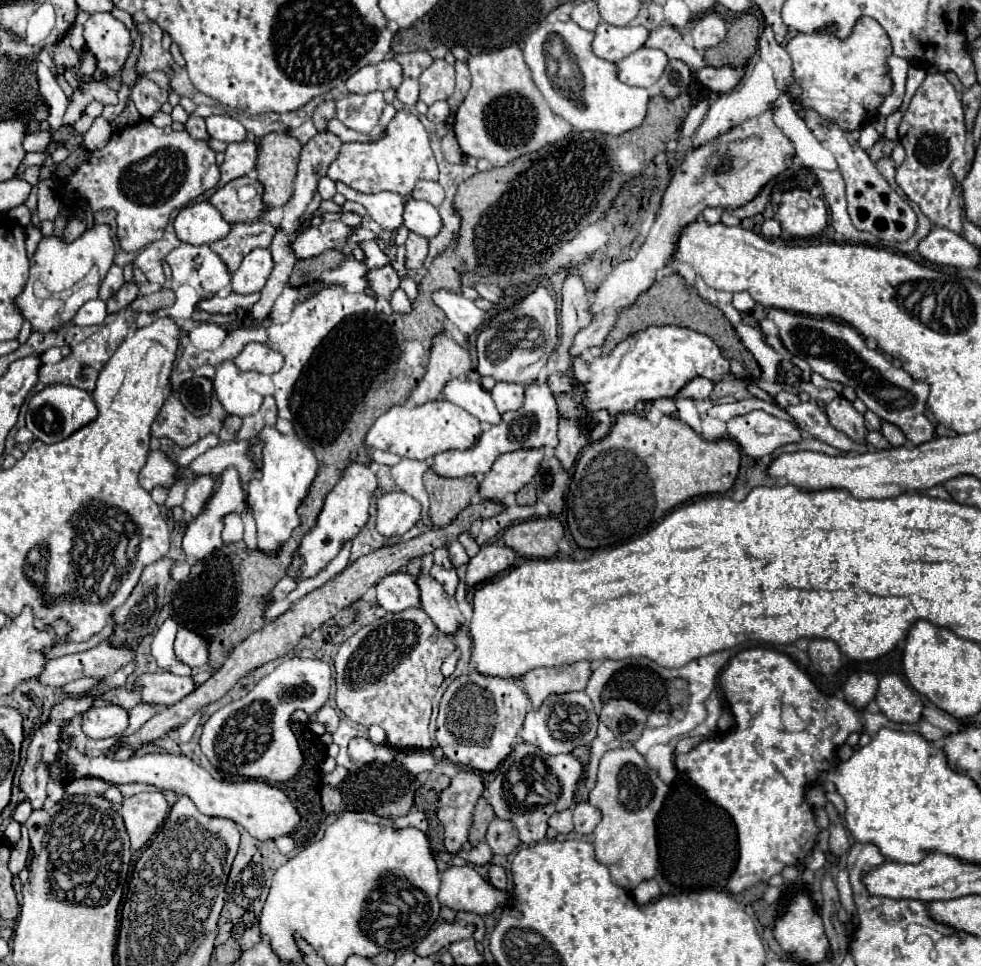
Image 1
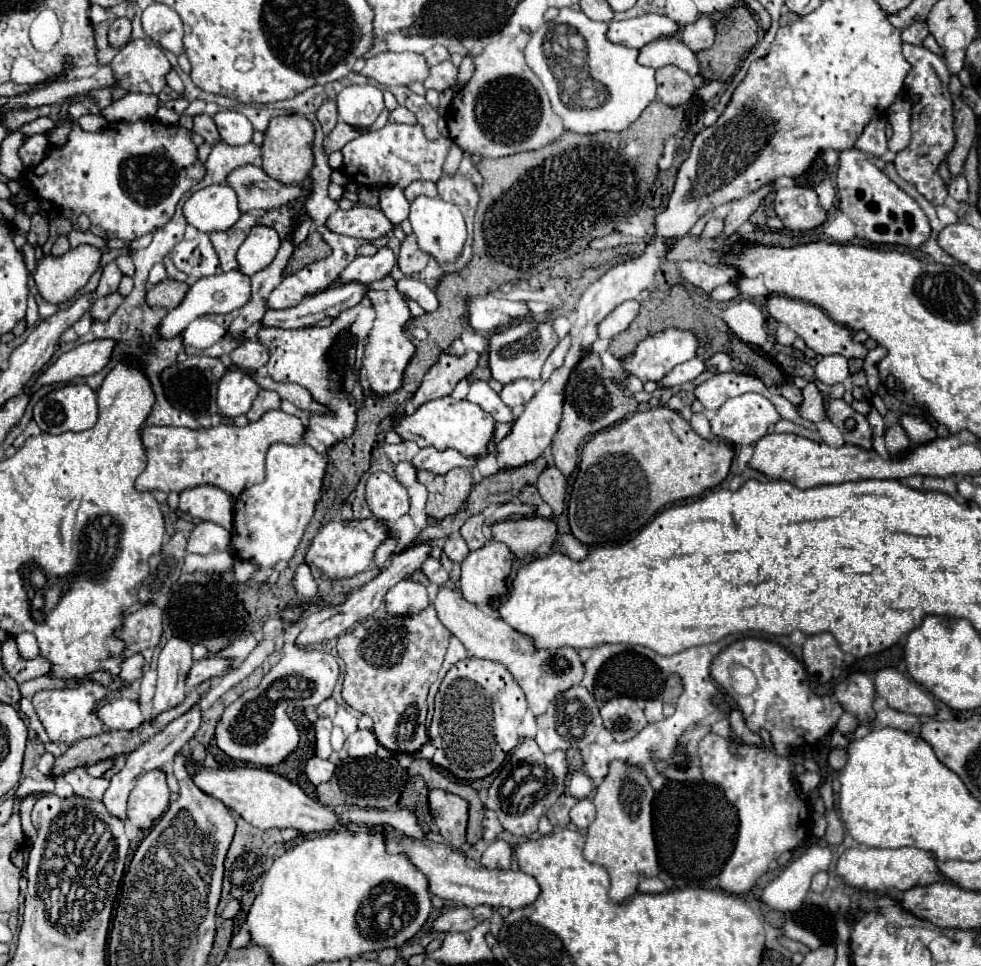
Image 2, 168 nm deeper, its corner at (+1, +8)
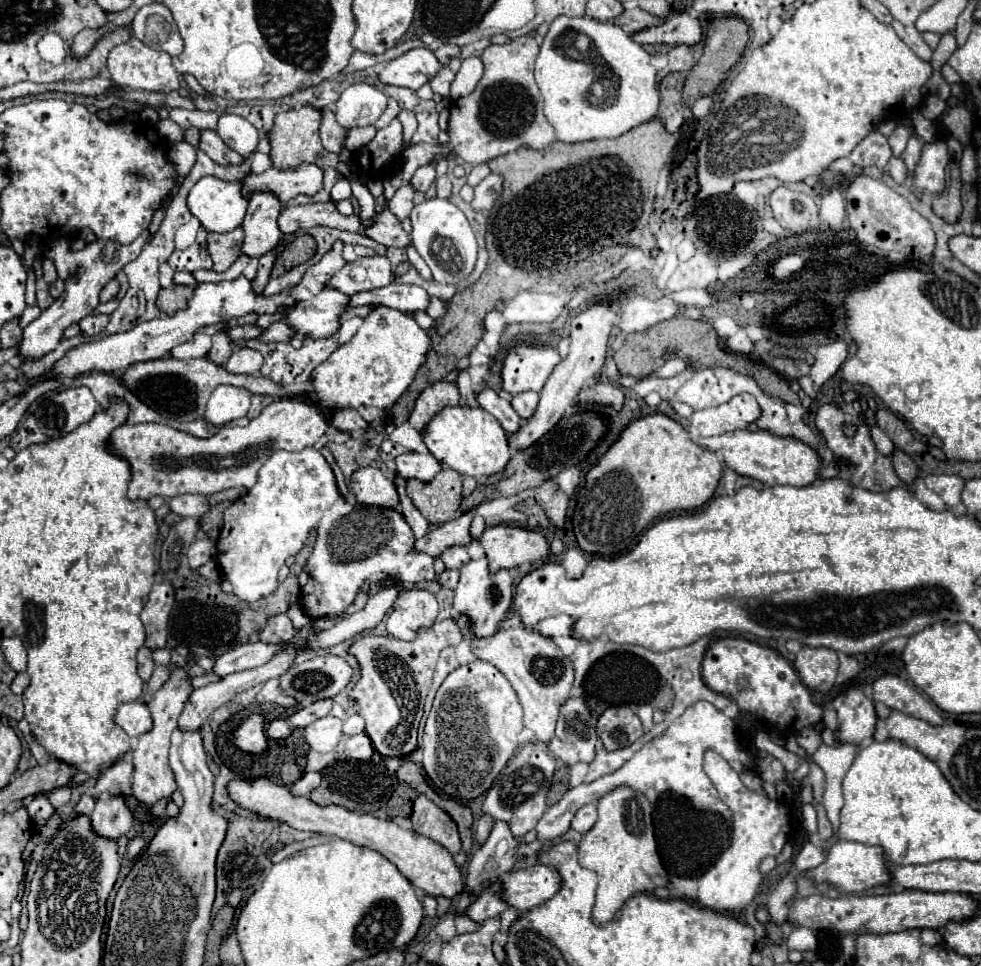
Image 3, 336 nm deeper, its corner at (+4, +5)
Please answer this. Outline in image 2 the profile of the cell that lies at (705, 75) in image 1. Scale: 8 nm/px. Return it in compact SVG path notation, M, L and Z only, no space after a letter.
M659 37L647 43L645 47L641 47L639 63L653 69L659 69L665 65L677 65L683 71L687 71L691 77L701 75L701 67L695 53L681 39L675 39L675 37Z

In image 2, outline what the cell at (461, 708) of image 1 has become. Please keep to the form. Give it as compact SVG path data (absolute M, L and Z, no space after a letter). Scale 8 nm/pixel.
M465 659L453 665L435 697L429 737L435 747L433 763L459 779L479 779L493 773L517 745L517 727L527 711L527 701L513 675L495 661Z

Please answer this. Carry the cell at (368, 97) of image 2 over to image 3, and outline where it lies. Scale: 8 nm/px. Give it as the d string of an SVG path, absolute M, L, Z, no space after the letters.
M352 84L336 102L336 120L342 128L372 126L386 110L388 96L370 84Z

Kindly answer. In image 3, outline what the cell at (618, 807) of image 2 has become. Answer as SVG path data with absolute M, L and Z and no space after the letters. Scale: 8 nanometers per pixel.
M620 786L620 788L604 794L598 800L598 822L580 840L578 862L580 862L580 866L594 870L598 876L596 904L592 908L592 922L596 922L596 924L610 922L618 914L618 910L624 906L624 902L628 898L632 898L634 894L640 894L640 892L652 894L656 888L668 886L668 876L666 876L666 870L658 856L658 846L656 846L654 826L652 826L652 806L648 800L638 800L638 798L642 798L642 794L628 786Z

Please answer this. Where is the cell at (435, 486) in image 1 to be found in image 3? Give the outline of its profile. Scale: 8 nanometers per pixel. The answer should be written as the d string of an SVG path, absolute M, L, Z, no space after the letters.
M450 468L440 470L434 480L408 480L408 496L422 516L432 524L444 524L456 518L462 502L462 476Z

